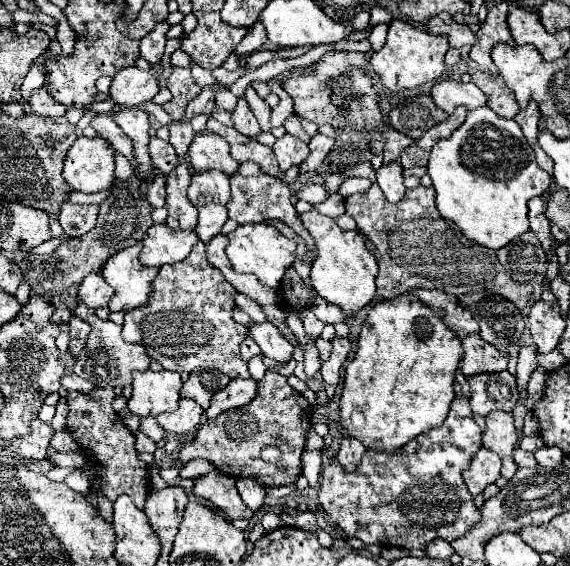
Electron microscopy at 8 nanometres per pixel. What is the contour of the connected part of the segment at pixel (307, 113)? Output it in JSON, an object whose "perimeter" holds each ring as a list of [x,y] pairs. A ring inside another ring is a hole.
{"perimeter":[[[328,51],[322,55],[322,59],[316,63],[316,71],[312,75],[298,75],[290,77],[282,83],[282,89],[294,99],[294,111],[300,119],[314,121],[316,125],[332,123],[340,115],[340,107],[332,103],[332,81],[336,81],[342,75],[348,75],[352,69],[364,69],[366,55],[354,53],[354,51]]]}

